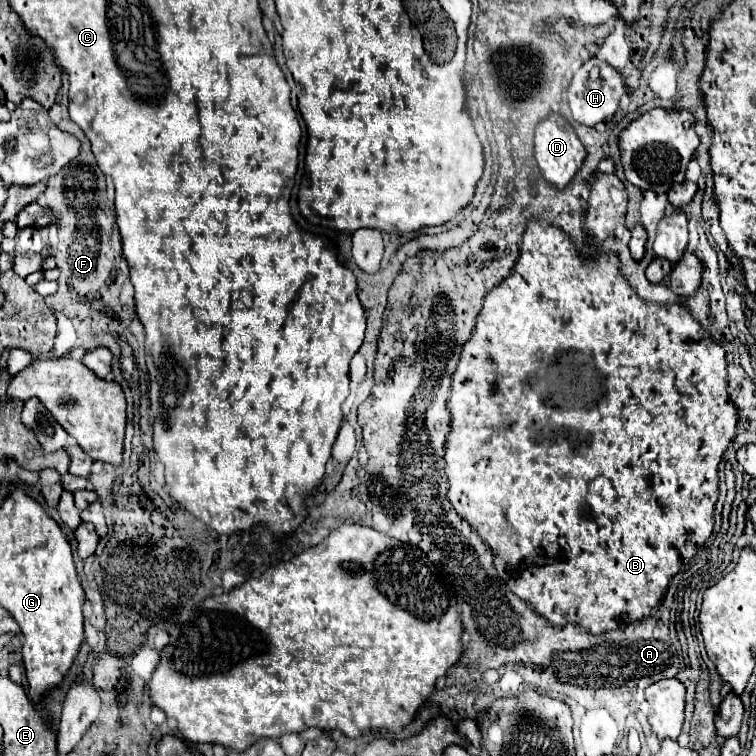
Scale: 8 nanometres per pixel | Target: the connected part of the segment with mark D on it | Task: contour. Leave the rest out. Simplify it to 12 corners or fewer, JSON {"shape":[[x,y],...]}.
{"shape":[[554,112],[536,126],[542,176],[566,188],[586,150]]}

